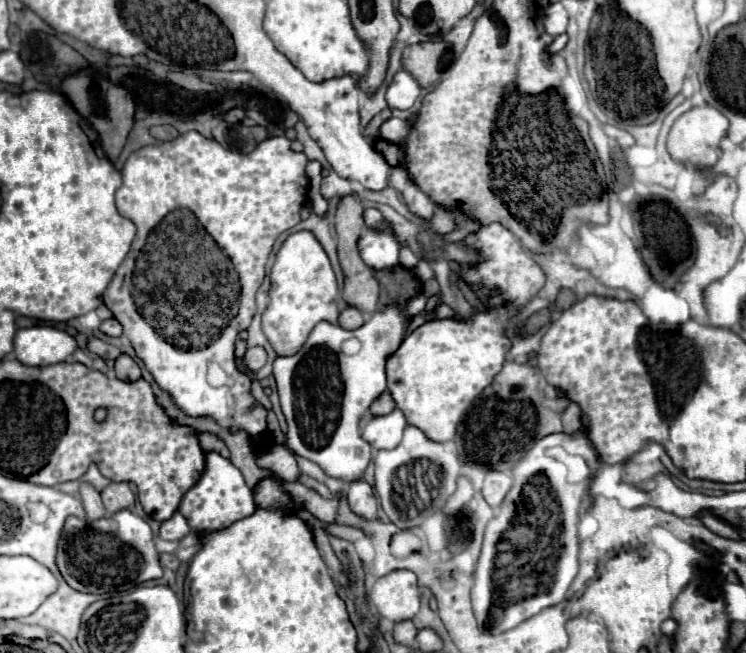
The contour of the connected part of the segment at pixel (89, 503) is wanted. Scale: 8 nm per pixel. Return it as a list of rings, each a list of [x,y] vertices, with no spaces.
[[[88,482],[80,484],[80,498],[82,498],[84,510],[86,510],[86,514],[90,518],[96,520],[96,518],[106,516],[106,508],[104,508],[104,504],[100,500],[100,492],[92,484],[88,484]]]

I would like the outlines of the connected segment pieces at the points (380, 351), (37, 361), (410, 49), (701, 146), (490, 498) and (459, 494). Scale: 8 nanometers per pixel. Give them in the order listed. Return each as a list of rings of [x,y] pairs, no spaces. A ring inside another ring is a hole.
[[[418,294],[404,304],[386,304],[380,306],[368,320],[368,328],[344,330],[340,324],[320,322],[310,332],[304,346],[290,356],[278,356],[274,360],[274,378],[280,394],[282,412],[288,424],[288,446],[298,454],[304,456],[334,478],[342,480],[358,480],[372,458],[372,446],[360,434],[360,418],[368,412],[370,404],[386,390],[386,374],[384,364],[386,358],[396,352],[400,346],[400,338],[404,336],[406,320],[414,314],[420,314],[426,306],[426,296]]]
[[[32,326],[16,332],[14,354],[26,366],[50,366],[66,362],[78,348],[76,340],[54,326]]]
[[[444,40],[420,42],[404,48],[402,62],[422,88],[430,88],[440,80],[440,56],[446,48]]]
[[[704,104],[704,106],[696,106],[692,110],[688,110],[686,114],[682,114],[668,136],[668,152],[672,154],[672,158],[682,160],[682,162],[692,162],[696,166],[702,168],[712,168],[718,160],[718,152],[720,152],[720,140],[728,130],[728,118],[724,114],[720,114],[714,106]]]
[[[490,472],[484,480],[484,488],[482,488],[482,494],[484,494],[484,500],[490,504],[490,506],[500,506],[506,492],[510,490],[512,486],[512,476],[508,476],[506,472]]]
[[[460,478],[456,492],[454,492],[454,494],[448,498],[448,502],[446,502],[444,514],[446,514],[446,516],[454,516],[456,512],[460,512],[462,506],[472,498],[472,494],[474,494],[474,490],[472,490],[470,482],[468,482],[466,478]]]

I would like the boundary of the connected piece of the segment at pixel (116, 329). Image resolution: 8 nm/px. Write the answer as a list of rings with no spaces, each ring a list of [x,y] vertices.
[[[116,318],[104,320],[104,322],[100,324],[100,330],[102,330],[104,334],[108,334],[108,336],[120,336],[120,334],[122,334],[122,326],[120,326],[120,322],[118,322]]]

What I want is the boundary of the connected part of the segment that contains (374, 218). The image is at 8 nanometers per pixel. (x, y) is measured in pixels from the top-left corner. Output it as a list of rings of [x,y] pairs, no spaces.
[[[376,208],[364,210],[364,222],[366,222],[368,228],[384,228],[384,220],[386,218],[382,216],[380,210],[376,210]]]

